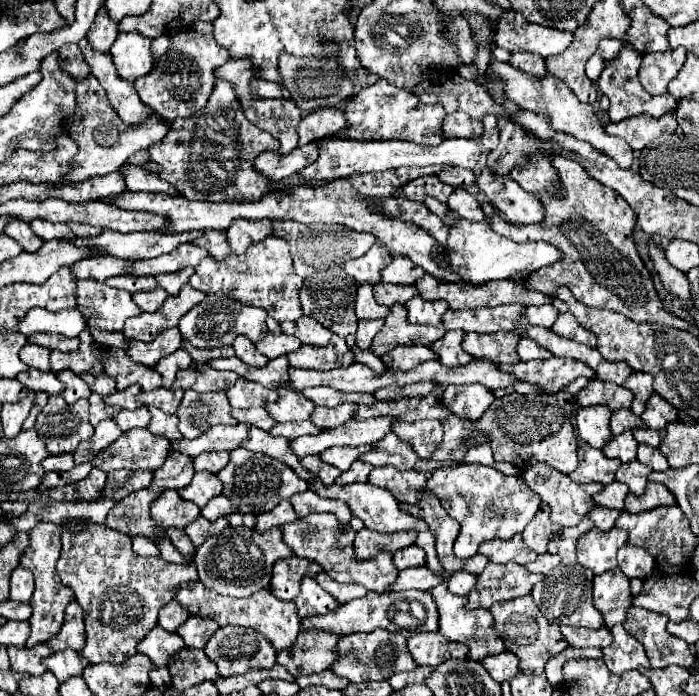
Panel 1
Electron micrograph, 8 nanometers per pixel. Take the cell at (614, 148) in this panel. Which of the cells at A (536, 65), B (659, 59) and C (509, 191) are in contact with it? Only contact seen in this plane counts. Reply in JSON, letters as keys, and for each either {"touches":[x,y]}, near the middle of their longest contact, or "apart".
{"A":{"touches":[525,72]},"B":"apart","C":"apart"}

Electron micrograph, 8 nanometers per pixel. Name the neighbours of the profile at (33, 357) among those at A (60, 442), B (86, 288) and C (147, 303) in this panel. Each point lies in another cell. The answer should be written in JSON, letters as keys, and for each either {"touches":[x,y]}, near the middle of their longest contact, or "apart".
{"A":"apart","B":"apart","C":"apart"}

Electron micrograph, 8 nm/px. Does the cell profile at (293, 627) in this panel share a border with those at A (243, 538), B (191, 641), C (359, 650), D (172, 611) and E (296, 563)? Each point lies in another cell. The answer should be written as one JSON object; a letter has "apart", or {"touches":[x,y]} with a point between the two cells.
{"A":{"touches":[227,595]},"B":{"touches":[207,618]},"C":"apart","D":{"touches":[182,607]},"E":{"touches":[277,597]}}

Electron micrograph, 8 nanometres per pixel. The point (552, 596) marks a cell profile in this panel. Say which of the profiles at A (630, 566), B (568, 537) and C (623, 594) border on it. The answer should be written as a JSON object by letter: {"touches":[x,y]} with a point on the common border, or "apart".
{"A":"apart","B":{"touches":[568,564]},"C":{"touches":[593,602]}}

